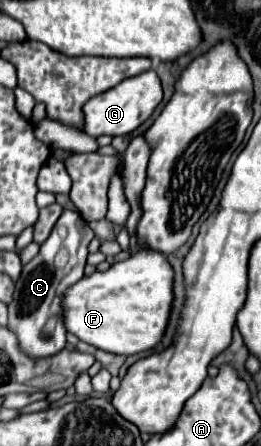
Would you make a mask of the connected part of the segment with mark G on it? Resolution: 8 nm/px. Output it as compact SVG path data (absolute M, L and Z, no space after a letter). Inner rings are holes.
M153 69L145 71L137 77L129 77L129 79L121 81L117 87L109 89L101 95L95 95L93 99L89 99L83 105L83 131L91 137L127 135L127 133L135 131L143 121L147 121L147 117L161 103L161 99L163 99L161 81Z

